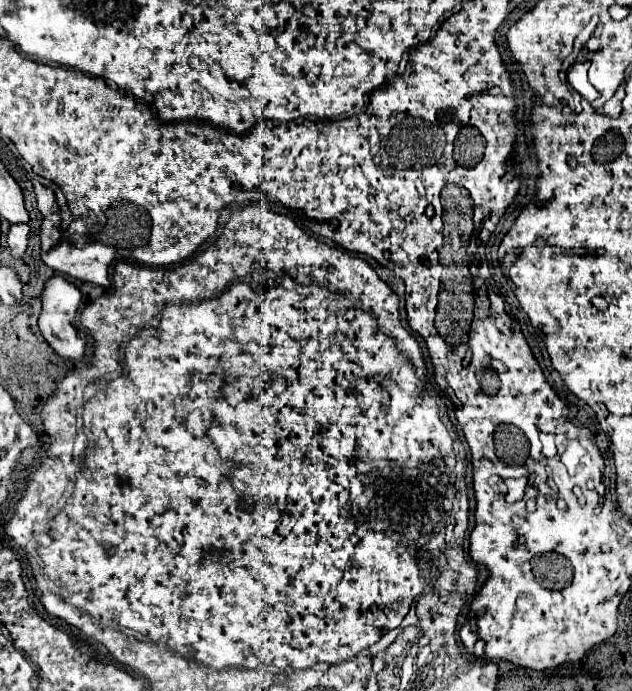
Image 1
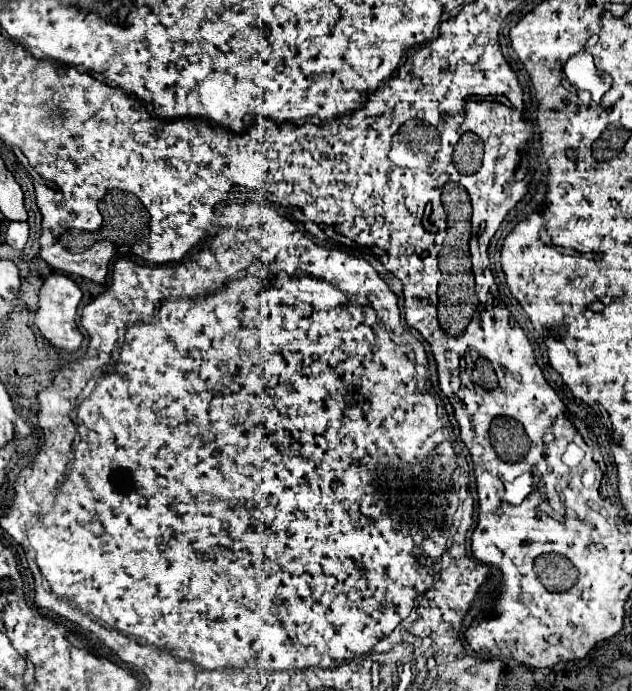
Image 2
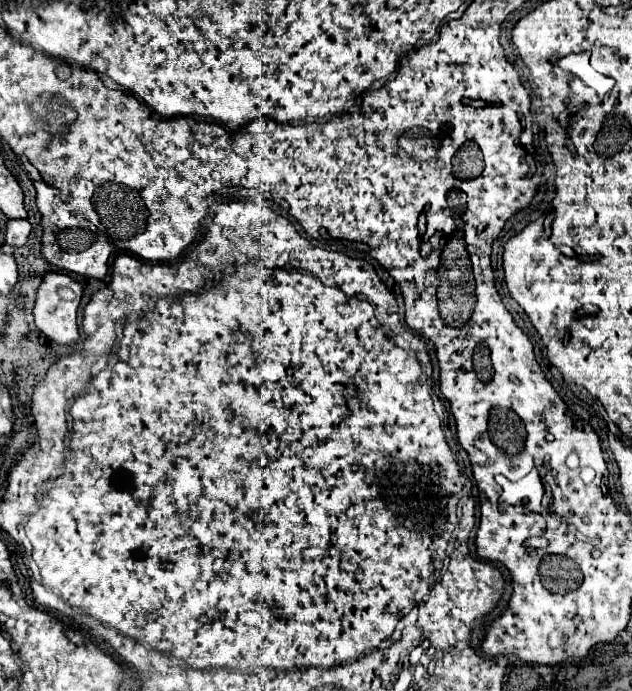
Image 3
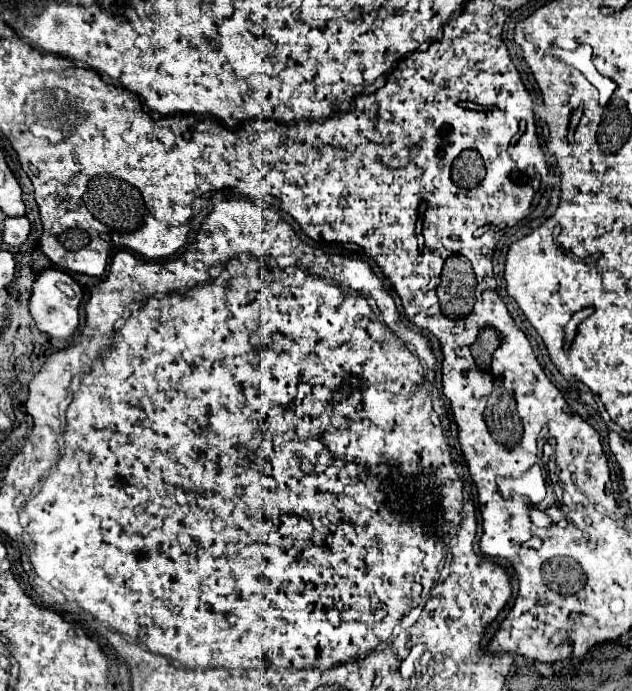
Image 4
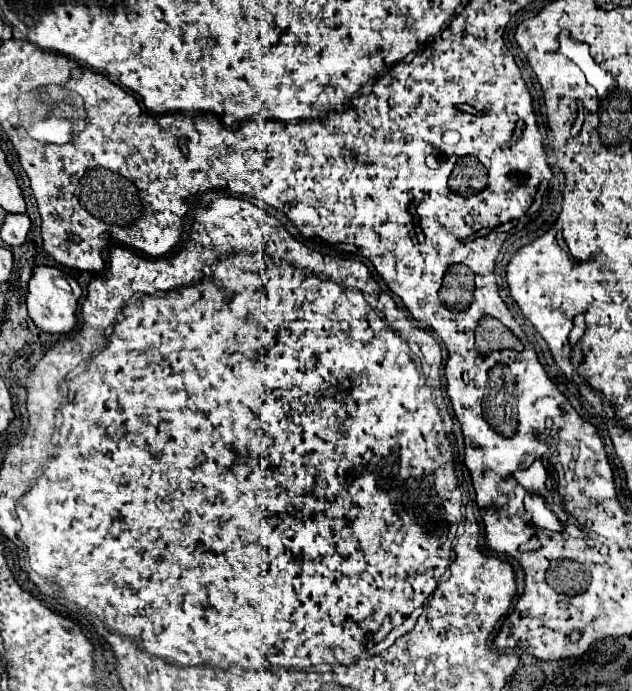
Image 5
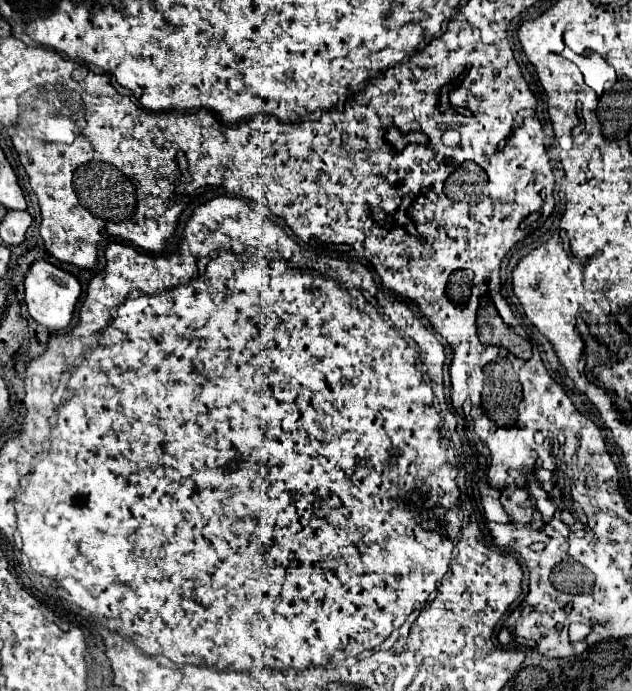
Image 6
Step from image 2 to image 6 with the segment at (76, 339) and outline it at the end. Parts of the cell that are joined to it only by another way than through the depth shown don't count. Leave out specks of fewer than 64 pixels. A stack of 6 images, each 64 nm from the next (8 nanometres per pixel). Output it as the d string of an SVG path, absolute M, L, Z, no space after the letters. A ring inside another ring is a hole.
M44 260L34 262L26 274L26 280L24 280L24 300L26 300L30 316L38 324L46 326L48 330L56 330L56 332L66 330L70 326L80 292L82 292L80 282L70 272L64 272Z

